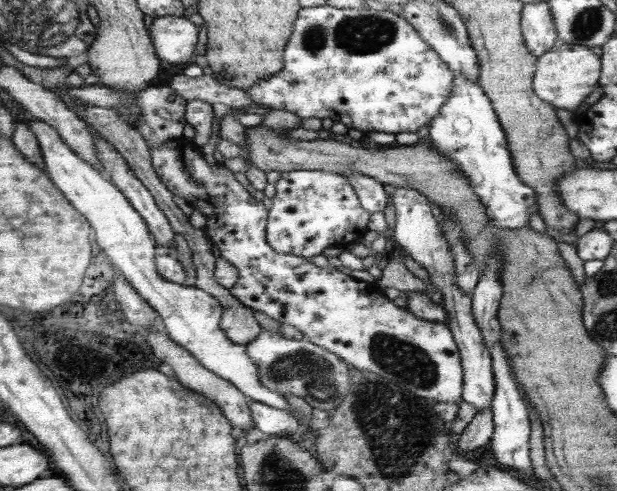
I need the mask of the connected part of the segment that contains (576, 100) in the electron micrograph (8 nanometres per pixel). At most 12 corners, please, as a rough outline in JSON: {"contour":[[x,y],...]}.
{"contour":[[558,42],[537,58],[534,92],[575,113],[599,84],[600,56]]}

